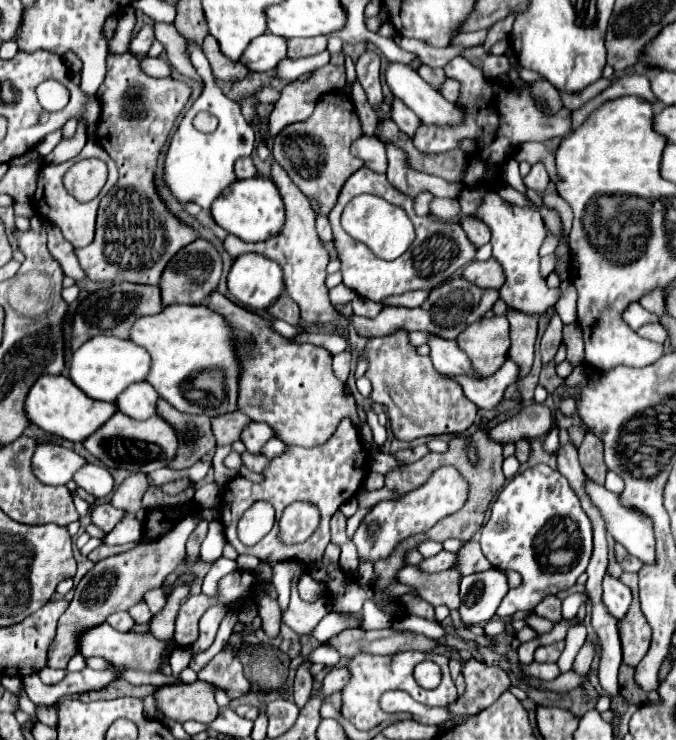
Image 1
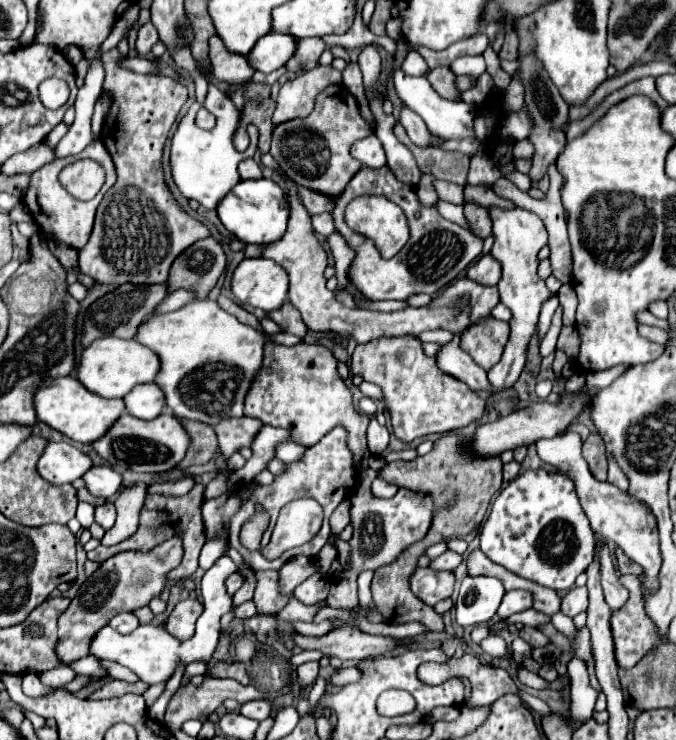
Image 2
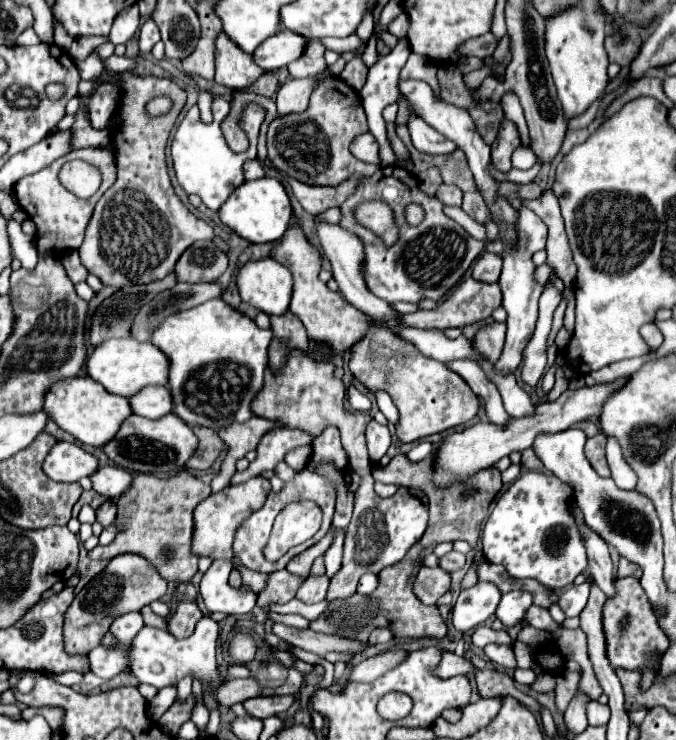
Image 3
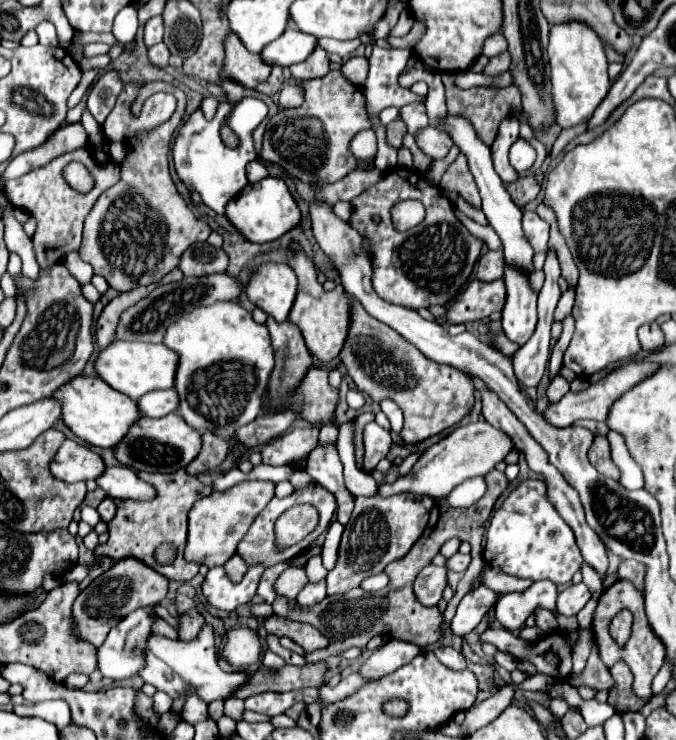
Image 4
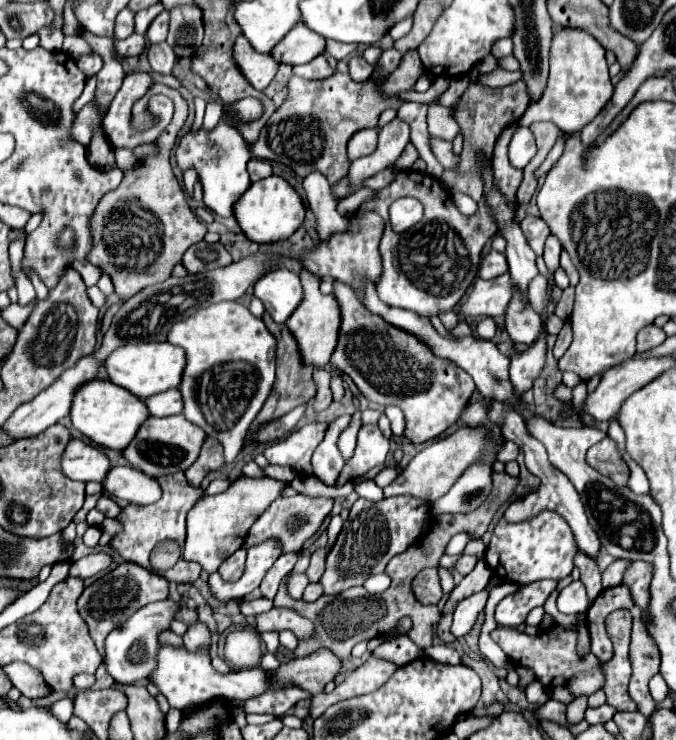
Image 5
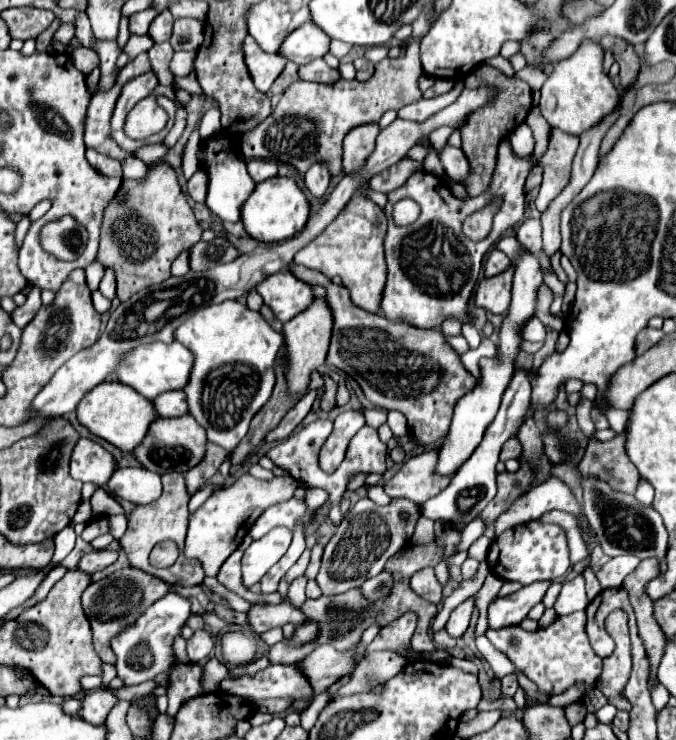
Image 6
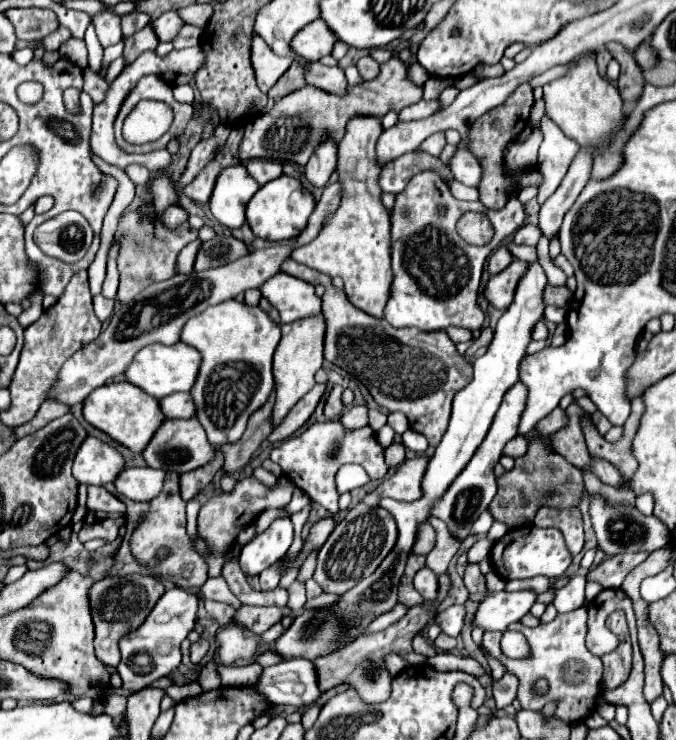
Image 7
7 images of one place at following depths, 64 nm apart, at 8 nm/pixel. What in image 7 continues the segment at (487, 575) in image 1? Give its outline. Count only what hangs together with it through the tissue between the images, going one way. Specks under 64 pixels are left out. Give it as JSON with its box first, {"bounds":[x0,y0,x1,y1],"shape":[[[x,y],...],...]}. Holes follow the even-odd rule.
{"bounds":[434,606,466,638],"shape":[[[450,606],[450,608],[442,610],[442,612],[438,612],[438,616],[436,616],[434,622],[440,626],[440,630],[444,634],[456,638],[460,634],[460,630],[462,630],[464,614],[466,614],[464,606]]]}

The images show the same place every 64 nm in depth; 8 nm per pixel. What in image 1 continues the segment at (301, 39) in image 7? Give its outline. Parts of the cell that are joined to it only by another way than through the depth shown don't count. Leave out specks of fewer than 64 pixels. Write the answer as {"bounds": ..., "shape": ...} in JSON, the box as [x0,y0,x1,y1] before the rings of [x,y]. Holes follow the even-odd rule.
{"bounds":[240,34,288,72],"shape":[[[262,34],[244,50],[240,58],[252,72],[272,72],[288,54],[288,42],[282,36]]]}

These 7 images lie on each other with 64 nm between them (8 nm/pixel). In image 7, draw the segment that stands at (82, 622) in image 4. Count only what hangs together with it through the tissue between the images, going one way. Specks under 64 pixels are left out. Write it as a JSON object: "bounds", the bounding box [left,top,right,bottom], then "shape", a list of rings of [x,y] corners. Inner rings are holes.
{"bounds":[90,576,164,666],"shape":[[[108,576],[92,586],[90,592],[90,604],[92,604],[92,620],[96,628],[96,656],[106,664],[106,666],[118,666],[120,662],[120,646],[118,642],[128,636],[132,630],[140,628],[140,624],[148,618],[160,596],[164,594],[164,586],[152,578],[152,576]]]}

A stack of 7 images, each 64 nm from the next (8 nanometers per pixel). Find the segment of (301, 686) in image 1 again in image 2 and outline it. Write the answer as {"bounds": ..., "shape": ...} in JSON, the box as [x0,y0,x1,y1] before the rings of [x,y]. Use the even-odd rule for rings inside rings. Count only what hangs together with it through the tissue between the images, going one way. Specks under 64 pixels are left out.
{"bounds":[296,662,320,688],"shape":[[[318,662],[300,664],[300,666],[296,668],[296,672],[298,672],[298,684],[300,684],[302,688],[304,688],[304,686],[310,686],[310,684],[316,680],[316,676],[318,676],[318,668],[320,668]]]}

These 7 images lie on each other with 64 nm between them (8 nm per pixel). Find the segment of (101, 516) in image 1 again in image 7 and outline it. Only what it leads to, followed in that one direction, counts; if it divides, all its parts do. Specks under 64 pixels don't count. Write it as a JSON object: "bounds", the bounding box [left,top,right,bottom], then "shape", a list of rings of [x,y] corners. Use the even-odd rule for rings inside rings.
{"bounds":[88,486,126,514],"shape":[[[88,486],[88,510],[102,510],[110,514],[124,514],[126,506],[104,486]]]}

